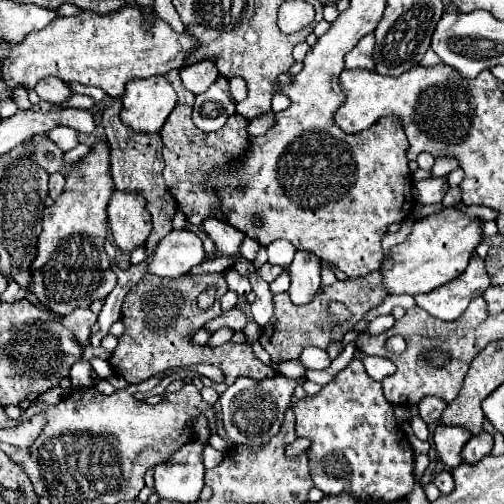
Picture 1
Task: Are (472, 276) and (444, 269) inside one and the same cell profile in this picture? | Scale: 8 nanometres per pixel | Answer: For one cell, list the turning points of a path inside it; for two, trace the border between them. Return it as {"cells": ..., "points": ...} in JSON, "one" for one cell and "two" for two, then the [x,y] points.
{"cells":"two","points":[[415,297],[418,294],[430,293],[432,290],[438,289],[438,286],[454,281],[466,270],[472,254],[476,251]]}

